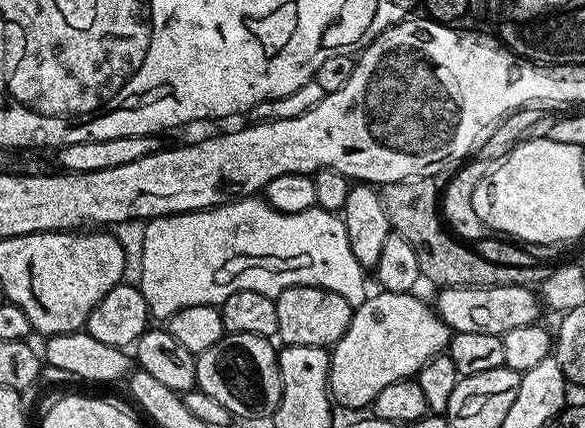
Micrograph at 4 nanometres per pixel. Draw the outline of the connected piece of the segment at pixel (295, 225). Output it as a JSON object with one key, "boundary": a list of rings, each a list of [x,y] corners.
{"boundary":[[[260,196],[243,197],[239,201],[231,201],[227,205],[217,205],[213,209],[201,209],[197,213],[176,213],[170,217],[154,217],[144,226],[145,234],[141,237],[141,281],[139,288],[143,299],[147,299],[147,307],[154,318],[167,319],[175,315],[175,311],[183,311],[183,307],[195,307],[196,305],[215,305],[220,307],[225,300],[235,291],[259,291],[263,295],[276,298],[287,287],[296,285],[310,285],[311,287],[323,287],[327,291],[335,291],[347,299],[347,303],[354,307],[365,302],[367,290],[365,290],[366,270],[362,269],[359,259],[351,251],[351,243],[347,243],[347,231],[344,220],[336,213],[328,213],[325,209],[308,209],[298,213],[284,213],[275,211],[269,206],[269,202]]]}

